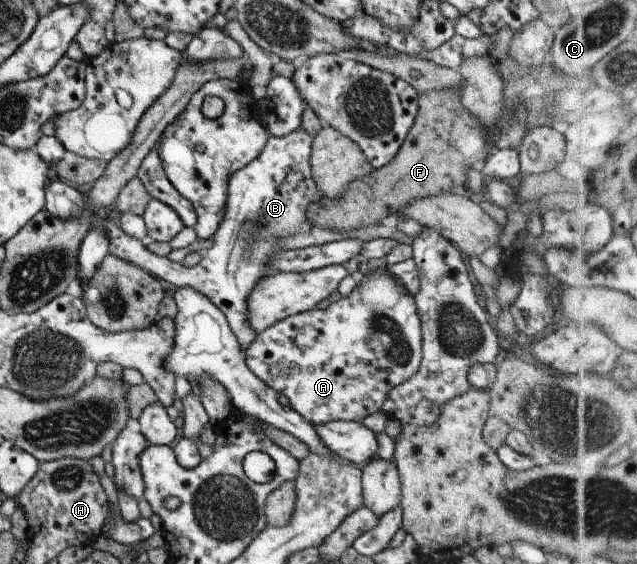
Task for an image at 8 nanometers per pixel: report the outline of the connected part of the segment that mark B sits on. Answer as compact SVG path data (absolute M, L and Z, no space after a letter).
M301 127L284 138L270 135L261 155L229 178L225 215L215 232L213 247L191 268L152 252L145 239L121 229L101 209L94 211L89 231L104 228L109 254L115 258L139 266L156 278L165 279L179 288L192 287L204 293L225 314L229 327L245 351L257 335L248 321L248 295L263 278L273 273L266 261L277 252L284 252L278 245L278 237L286 237L289 233L307 227L306 209L312 201L323 195L312 176L312 141L313 135Z

